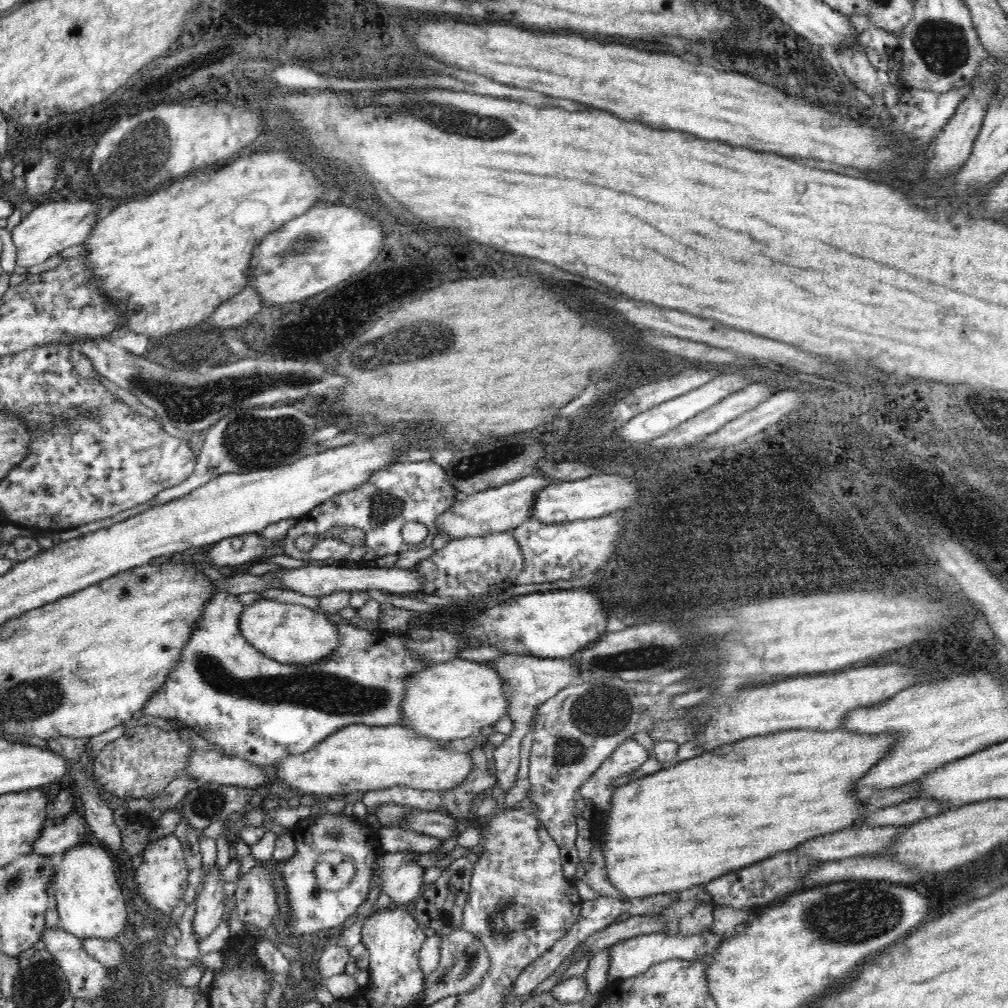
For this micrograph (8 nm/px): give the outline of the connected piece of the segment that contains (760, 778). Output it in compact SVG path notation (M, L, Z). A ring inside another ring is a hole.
M836 728L834 730L792 730L776 732L764 736L752 736L730 744L720 744L711 751L702 753L702 756L690 758L690 760L664 767L654 774L634 777L634 780L616 787L611 796L611 805L607 815L605 815L605 843L601 846L601 853L607 868L607 875L610 882L617 888L621 896L626 899L646 898L656 894L668 894L668 892L689 893L696 885L706 885L719 876L728 874L730 871L744 868L749 864L754 864L759 860L773 857L782 850L792 851L794 846L820 836L828 832L836 832L840 828L854 826L856 820L862 818L860 814L860 804L858 798L852 794L852 784L868 772L870 766L874 766L878 760L888 756L891 748L897 741L897 734L858 734L849 730Z

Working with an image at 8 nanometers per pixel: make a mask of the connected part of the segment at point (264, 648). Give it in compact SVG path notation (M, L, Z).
M260 599L245 605L240 615L240 635L262 655L282 664L316 664L338 648L338 629L326 615L300 604Z

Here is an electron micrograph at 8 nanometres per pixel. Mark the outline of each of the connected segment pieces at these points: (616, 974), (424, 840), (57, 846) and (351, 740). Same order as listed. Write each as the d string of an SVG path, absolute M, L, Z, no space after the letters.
M747 923L736 926L732 932L714 935L711 931L702 934L692 934L692 936L668 936L666 932L641 934L621 940L607 948L609 952L609 967L607 982L611 984L614 980L626 980L638 976L652 968L653 964L664 962L665 960L696 960L705 954L712 954L719 944L735 932L743 931Z
M382 826L377 832L380 848L386 853L393 852L434 852L442 844L442 839L426 836L402 826Z
M70 813L62 824L46 824L41 828L41 834L32 847L32 854L44 854L45 856L62 855L70 847L78 843L84 843L86 838L87 820L80 813Z
M349 724L344 728L340 728L336 732L333 732L321 740L315 747L309 748L304 754L294 754L294 756L286 756L284 760L276 762L276 776L283 780L288 786L290 786L298 794L312 795L315 797L327 797L327 796L340 796L349 792L360 791L367 793L368 791L375 791L380 789L387 789L396 785L402 785L406 787L418 788L420 790L438 790L447 791L449 788L458 786L464 779L467 779L468 774L472 771L472 760L469 754L461 754L461 752L453 752L448 749L444 749L440 744L442 741L428 738L427 736L420 736L417 732L414 732L411 728L402 726L401 724L395 724L388 727L373 727L367 724Z

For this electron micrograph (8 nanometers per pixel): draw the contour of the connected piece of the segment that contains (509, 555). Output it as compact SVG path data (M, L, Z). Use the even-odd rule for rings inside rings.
M506 532L486 536L452 539L431 556L420 560L409 570L421 576L421 592L466 601L483 594L495 595L516 583L524 568L525 558L516 539Z

